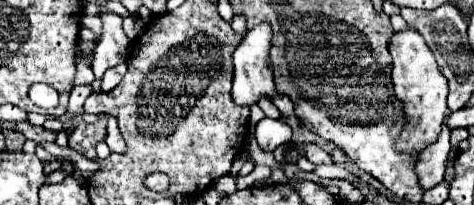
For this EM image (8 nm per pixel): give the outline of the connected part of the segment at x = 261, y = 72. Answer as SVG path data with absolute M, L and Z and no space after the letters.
M260 24L248 32L244 42L234 52L234 86L232 100L242 106L252 106L260 98L274 98L276 88L272 68L268 64L268 48L272 30Z

